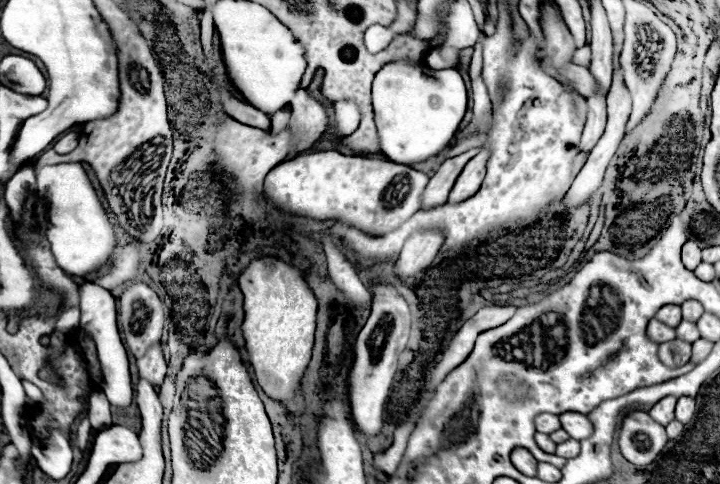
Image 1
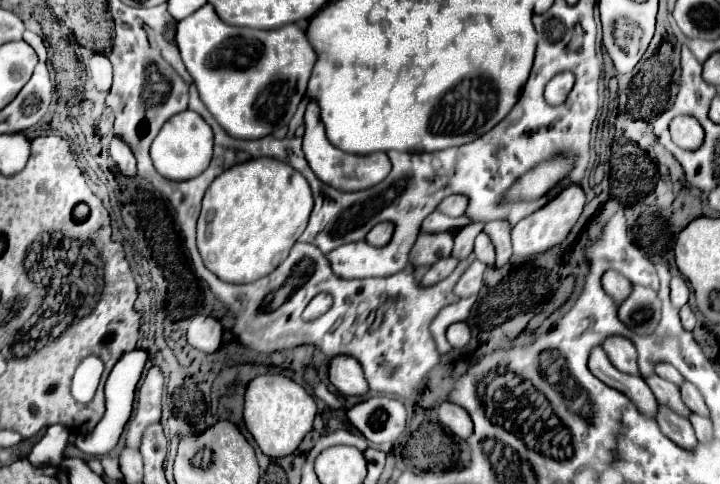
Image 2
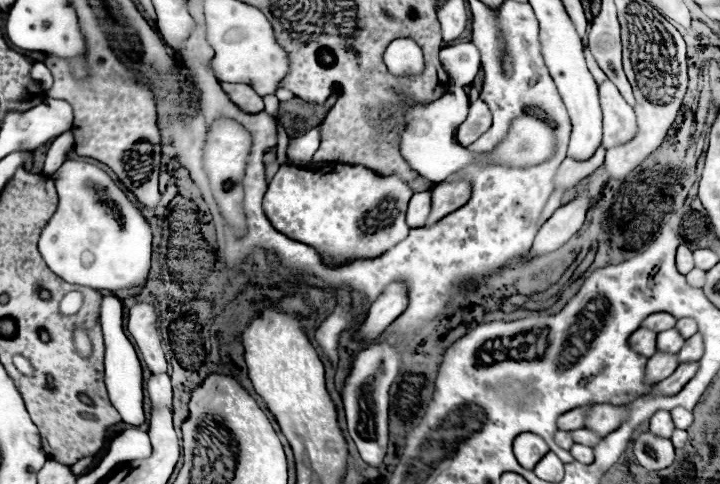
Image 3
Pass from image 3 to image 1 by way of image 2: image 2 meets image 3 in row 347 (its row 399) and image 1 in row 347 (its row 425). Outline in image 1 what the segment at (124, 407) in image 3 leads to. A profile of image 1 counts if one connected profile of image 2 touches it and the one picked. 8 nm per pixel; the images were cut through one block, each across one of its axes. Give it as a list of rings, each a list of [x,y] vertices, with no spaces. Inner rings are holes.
[[[100,286],[100,294],[88,288],[82,288],[82,318],[80,318],[80,326],[84,332],[90,332],[90,336],[94,338],[96,346],[98,346],[98,358],[102,364],[102,374],[104,374],[104,382],[100,384],[102,392],[106,394],[108,402],[116,408],[128,408],[132,404],[132,380],[130,380],[130,362],[128,362],[128,352],[122,344],[120,332],[118,332],[118,324],[116,324],[116,300],[110,294],[110,290]]]

